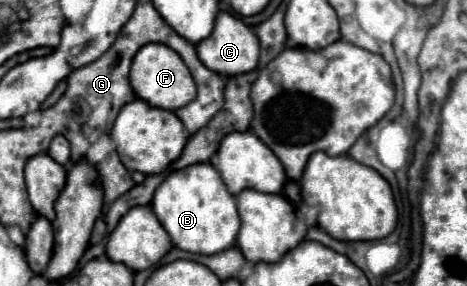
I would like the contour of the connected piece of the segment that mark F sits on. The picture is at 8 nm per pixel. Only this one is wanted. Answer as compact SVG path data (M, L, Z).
M148 43L136 53L130 67L130 85L136 97L146 101L150 107L166 111L176 111L196 99L196 85L188 67L184 65L184 61L176 51L172 51L162 43Z

